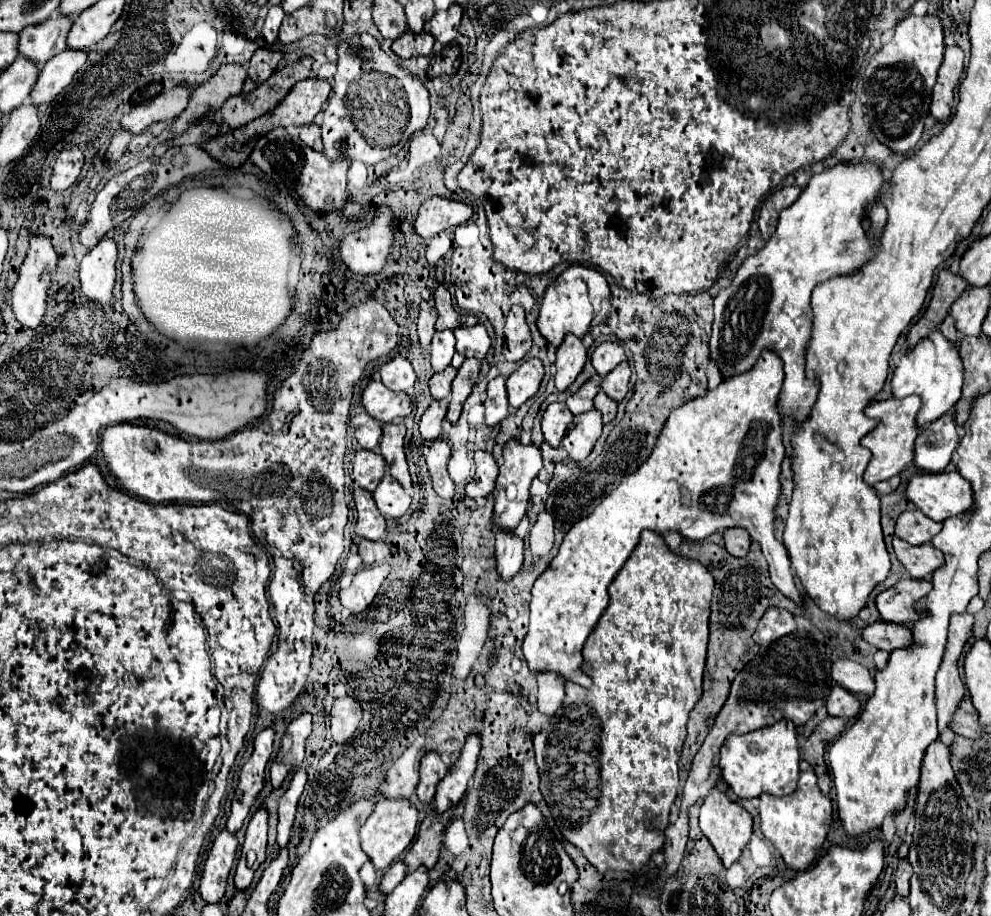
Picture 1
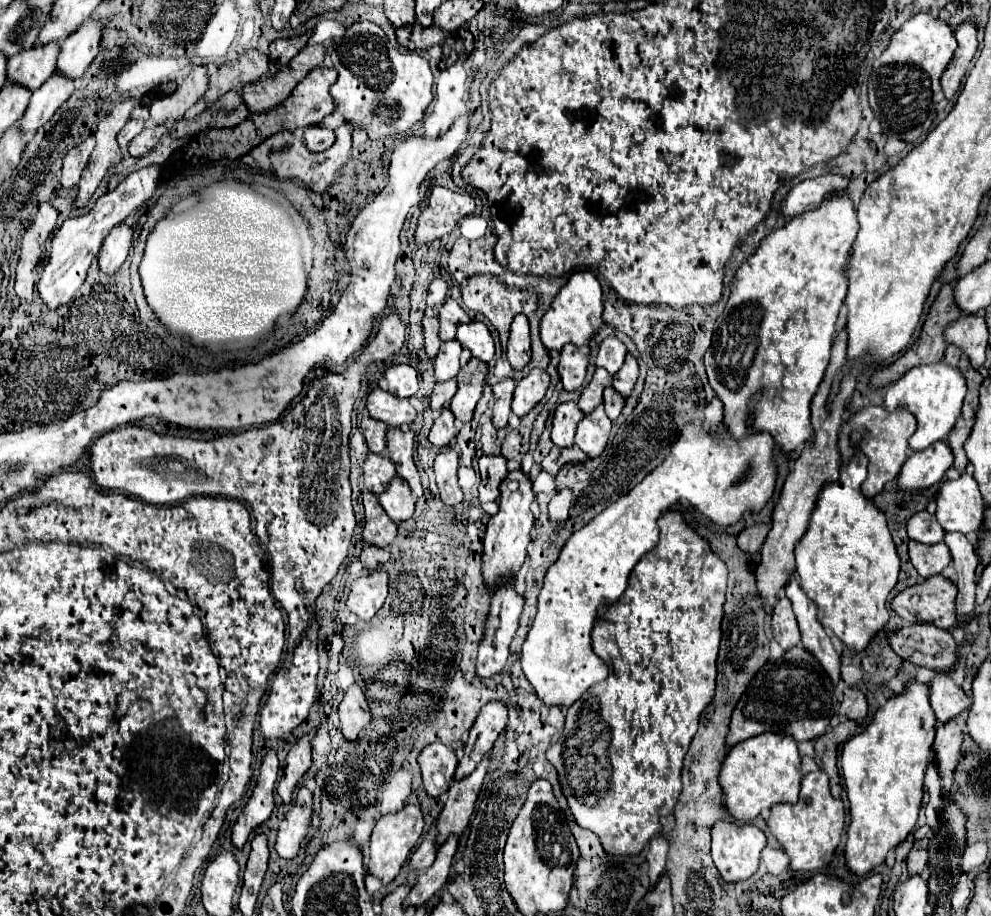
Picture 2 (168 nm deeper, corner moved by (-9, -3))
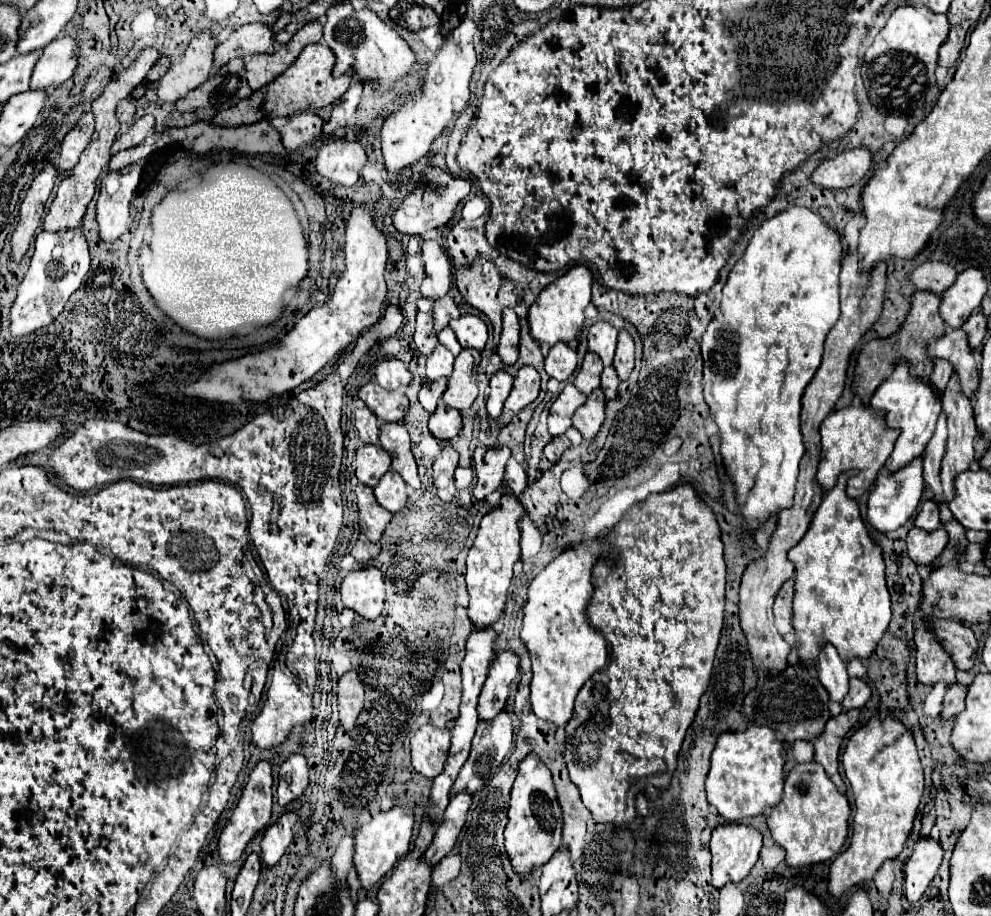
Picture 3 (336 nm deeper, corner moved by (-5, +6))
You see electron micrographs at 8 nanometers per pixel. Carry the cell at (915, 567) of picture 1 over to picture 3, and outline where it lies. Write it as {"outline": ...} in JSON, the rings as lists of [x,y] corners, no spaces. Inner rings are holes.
{"outline":[[[912,527],[908,533],[908,555],[918,565],[930,565],[946,547],[948,533],[946,529],[936,531],[924,531],[918,527]]]}

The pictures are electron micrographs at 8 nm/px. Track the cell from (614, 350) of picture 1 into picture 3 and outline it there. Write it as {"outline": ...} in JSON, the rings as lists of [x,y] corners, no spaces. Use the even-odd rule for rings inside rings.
{"outline":[[[598,321],[588,331],[588,351],[598,353],[604,365],[612,365],[614,351],[616,351],[616,337],[618,329],[606,321]]]}

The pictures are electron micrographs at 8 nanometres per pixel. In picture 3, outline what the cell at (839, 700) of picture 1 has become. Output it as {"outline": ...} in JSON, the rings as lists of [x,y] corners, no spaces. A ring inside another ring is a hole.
{"outline":[[[850,679],[850,691],[846,699],[842,701],[842,709],[850,711],[854,707],[864,707],[866,701],[870,699],[870,687],[862,679]]]}

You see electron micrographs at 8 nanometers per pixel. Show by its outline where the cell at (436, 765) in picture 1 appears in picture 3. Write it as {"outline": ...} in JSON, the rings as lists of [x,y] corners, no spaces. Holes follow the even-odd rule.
{"outline":[[[422,725],[412,737],[412,767],[428,779],[434,779],[446,763],[450,731],[434,725]]]}

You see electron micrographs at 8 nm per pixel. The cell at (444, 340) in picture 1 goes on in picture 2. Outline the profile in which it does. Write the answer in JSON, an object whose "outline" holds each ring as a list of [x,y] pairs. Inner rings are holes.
{"outline":[[[458,340],[442,342],[440,352],[434,358],[434,370],[436,370],[436,380],[438,382],[446,382],[446,380],[450,380],[458,374],[460,352],[462,352],[462,344]]]}

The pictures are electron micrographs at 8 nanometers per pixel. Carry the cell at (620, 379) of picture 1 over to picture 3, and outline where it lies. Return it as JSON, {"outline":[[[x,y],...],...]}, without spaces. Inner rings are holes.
{"outline":[[[622,329],[618,335],[618,347],[616,347],[616,357],[614,357],[614,367],[618,371],[618,377],[624,381],[630,377],[634,369],[634,339],[632,335]]]}

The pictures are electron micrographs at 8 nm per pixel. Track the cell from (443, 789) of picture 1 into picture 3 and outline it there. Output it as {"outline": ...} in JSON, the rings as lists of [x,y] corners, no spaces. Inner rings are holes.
{"outline":[[[502,651],[496,655],[480,693],[480,703],[478,703],[480,717],[496,717],[504,709],[508,687],[518,675],[518,665],[520,659],[514,651]]]}

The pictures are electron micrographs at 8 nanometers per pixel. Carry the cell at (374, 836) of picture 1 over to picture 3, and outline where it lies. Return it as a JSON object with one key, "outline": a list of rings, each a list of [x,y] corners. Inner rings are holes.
{"outline":[[[392,807],[386,813],[378,813],[370,819],[370,823],[362,825],[356,835],[356,851],[354,851],[354,869],[362,881],[362,887],[368,891],[374,885],[378,885],[392,869],[394,865],[406,857],[410,849],[412,839],[412,825],[414,825],[414,813],[406,807]]]}

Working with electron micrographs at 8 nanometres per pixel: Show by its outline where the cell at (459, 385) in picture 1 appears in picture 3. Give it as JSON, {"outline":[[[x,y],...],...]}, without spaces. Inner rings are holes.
{"outline":[[[462,349],[454,361],[454,373],[448,379],[448,387],[442,395],[444,403],[452,409],[468,409],[476,395],[476,367],[480,363],[480,351],[476,349]]]}

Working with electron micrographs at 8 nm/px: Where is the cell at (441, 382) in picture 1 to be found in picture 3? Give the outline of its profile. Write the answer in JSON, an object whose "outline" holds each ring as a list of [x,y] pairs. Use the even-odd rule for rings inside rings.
{"outline":[[[438,379],[438,381],[426,383],[426,385],[420,389],[420,393],[418,393],[420,405],[422,405],[428,413],[434,413],[436,405],[438,405],[442,393],[444,393],[444,389],[446,389],[446,379]]]}

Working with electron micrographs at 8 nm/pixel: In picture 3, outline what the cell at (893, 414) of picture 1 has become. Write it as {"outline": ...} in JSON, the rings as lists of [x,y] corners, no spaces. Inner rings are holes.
{"outline":[[[858,405],[858,407],[844,407],[838,411],[832,411],[826,417],[826,421],[822,421],[822,425],[820,425],[822,453],[820,453],[816,479],[824,491],[830,491],[836,483],[836,477],[850,469],[858,471],[856,475],[852,475],[848,479],[846,493],[850,499],[858,499],[874,485],[874,479],[876,479],[878,471],[882,469],[882,465],[886,463],[886,457],[890,457],[894,441],[898,437],[898,431],[894,431],[894,429],[888,431],[886,425],[882,425],[880,417],[882,417],[882,413],[874,413],[870,407]]]}

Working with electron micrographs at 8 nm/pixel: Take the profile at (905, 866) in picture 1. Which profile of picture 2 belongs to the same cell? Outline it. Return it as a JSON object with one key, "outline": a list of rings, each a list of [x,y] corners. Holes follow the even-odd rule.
{"outline":[[[928,838],[914,842],[914,846],[912,846],[912,850],[908,852],[908,858],[906,858],[910,874],[922,874],[924,872],[924,866],[926,866],[926,860],[928,860],[926,850],[928,850]]]}

